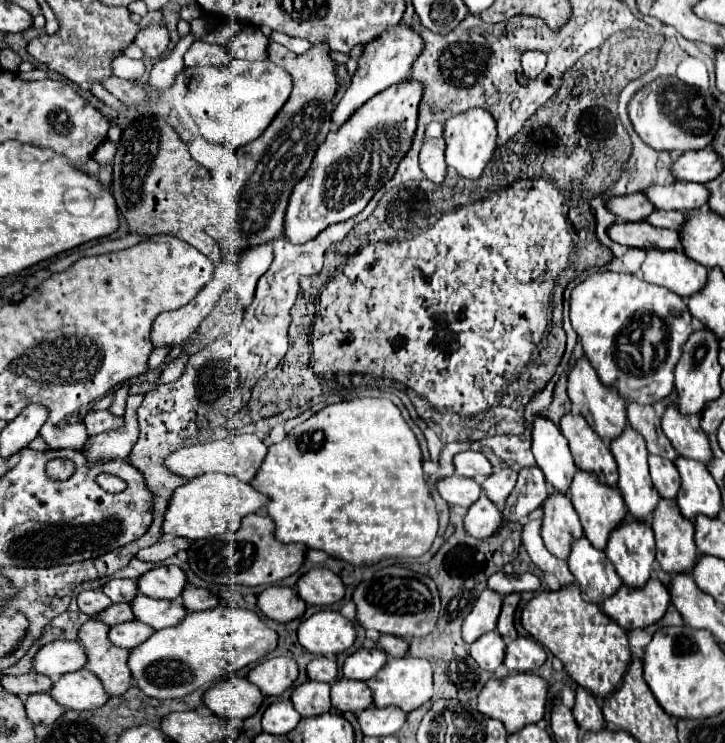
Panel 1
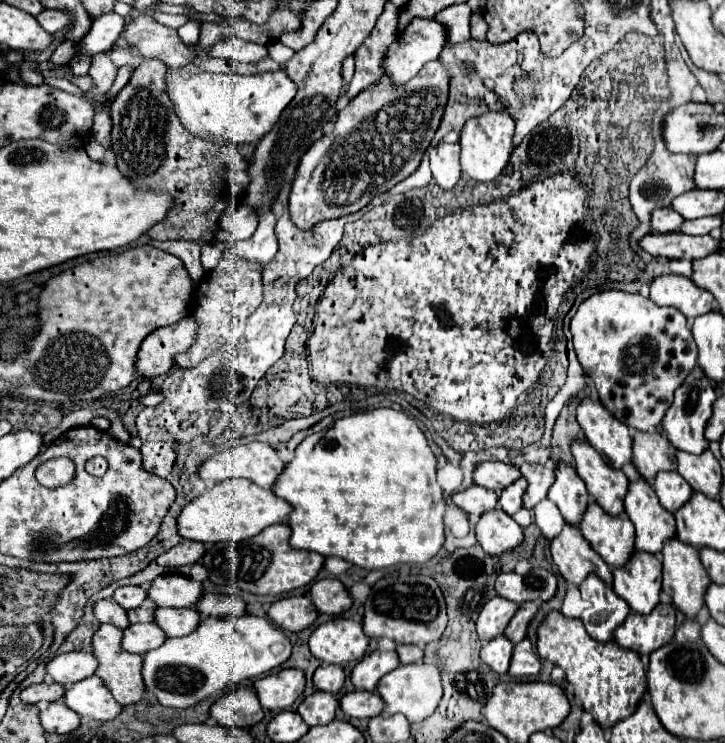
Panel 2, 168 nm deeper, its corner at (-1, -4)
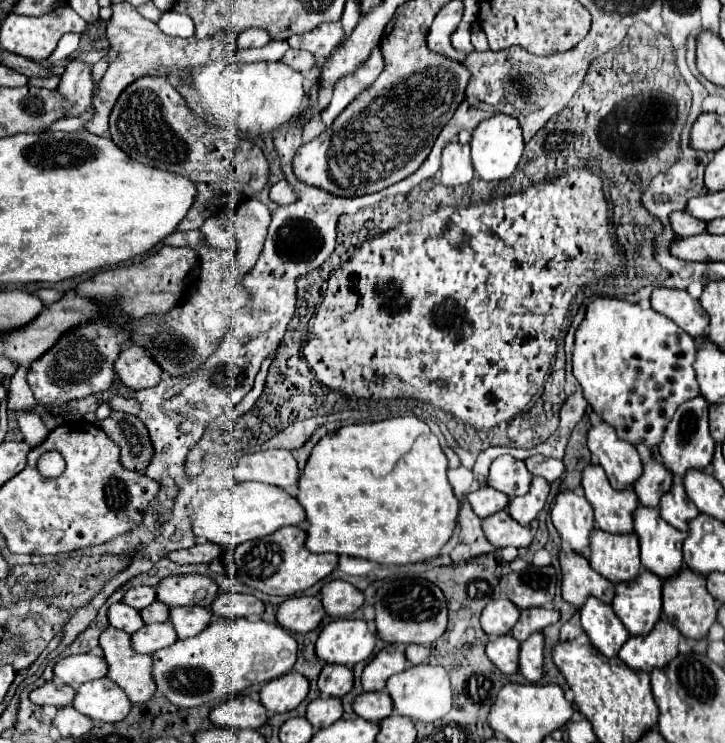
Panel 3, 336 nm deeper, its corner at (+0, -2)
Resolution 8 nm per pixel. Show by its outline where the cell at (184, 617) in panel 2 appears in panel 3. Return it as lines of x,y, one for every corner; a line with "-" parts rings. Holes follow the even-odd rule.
202,606
172,608
170,622
174,624
178,638
190,638
200,634
212,622
212,612

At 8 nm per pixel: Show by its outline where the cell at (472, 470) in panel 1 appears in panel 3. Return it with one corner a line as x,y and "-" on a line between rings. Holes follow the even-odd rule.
500,456
490,466
488,486
508,494
510,498
524,496
530,490
532,474
524,466
522,460
516,460
512,456

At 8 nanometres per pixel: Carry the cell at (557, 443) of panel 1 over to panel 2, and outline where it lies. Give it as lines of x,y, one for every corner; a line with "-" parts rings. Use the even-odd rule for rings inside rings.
557,462
553,472
555,472
555,482
549,488
547,498
557,504
565,522
579,526
581,516
589,502
589,492
585,488
585,482
577,476
575,468
565,462

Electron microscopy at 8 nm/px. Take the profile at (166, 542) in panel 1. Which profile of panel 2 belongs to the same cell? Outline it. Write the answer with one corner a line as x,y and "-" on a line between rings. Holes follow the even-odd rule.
181,540
177,546
169,548
167,552
163,552
155,562
159,566
183,566
183,564
195,564
201,556
203,556
205,548
201,542
193,542
193,540

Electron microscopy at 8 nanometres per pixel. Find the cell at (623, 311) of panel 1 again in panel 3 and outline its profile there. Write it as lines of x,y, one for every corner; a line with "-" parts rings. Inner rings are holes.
596,298
588,306
586,318
576,332
572,374
582,386
584,398
592,406
592,410
608,426
612,426
622,440
630,442
632,446
644,444
652,450
662,442
664,426
672,420
678,406
688,402
688,398
696,398
696,394
700,394
694,372
694,360
694,340
662,314
654,312
652,308
642,310
638,304
630,304
618,298

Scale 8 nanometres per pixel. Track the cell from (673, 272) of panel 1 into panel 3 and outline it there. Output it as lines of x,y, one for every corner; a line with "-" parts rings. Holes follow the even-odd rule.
654,288
652,308
670,318
672,322
676,322
696,342
706,336
708,316
704,314
700,302
694,300
686,290

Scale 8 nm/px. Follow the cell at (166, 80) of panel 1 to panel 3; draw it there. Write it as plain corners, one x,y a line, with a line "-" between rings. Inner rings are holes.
166,10
156,24
168,36
186,38
186,36
194,34
194,22
192,22
192,18
188,18
186,14
178,14
174,10

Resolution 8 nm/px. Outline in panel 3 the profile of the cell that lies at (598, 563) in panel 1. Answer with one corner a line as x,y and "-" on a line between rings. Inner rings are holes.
588,598
580,610
582,628
588,634
592,646
606,658
618,656
622,644
628,640
628,632
616,620
616,614
610,604
600,602
598,598

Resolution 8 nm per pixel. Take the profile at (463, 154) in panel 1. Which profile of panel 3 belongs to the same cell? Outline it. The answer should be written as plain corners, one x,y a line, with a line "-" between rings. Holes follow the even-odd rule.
496,114
496,116
480,122
480,126
472,134
470,148
472,148
474,170
482,180
490,182
490,180
510,178
524,154
524,138
522,138
520,122
516,122
516,118
506,116
506,114

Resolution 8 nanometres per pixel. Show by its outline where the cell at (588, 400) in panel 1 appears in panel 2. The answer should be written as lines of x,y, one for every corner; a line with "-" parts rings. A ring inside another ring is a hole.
583,398
577,406
577,422
589,444
609,460
613,468
631,462
631,432
601,404
601,400

